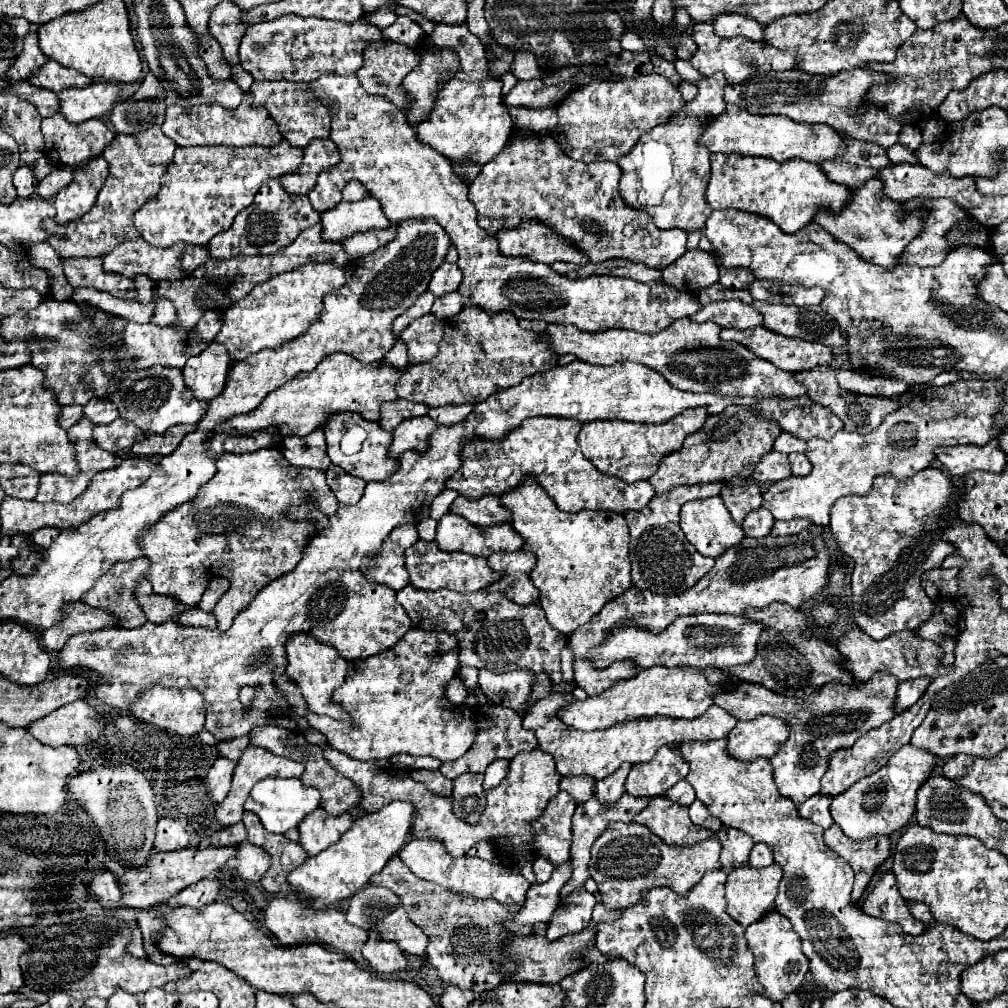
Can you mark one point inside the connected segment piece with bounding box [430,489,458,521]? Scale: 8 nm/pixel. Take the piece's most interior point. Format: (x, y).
(441, 505)

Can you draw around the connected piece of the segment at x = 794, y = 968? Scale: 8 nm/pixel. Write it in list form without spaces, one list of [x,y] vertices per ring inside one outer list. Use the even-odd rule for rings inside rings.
[[[772,909],[768,915],[764,915],[764,919],[760,919],[760,923],[746,927],[746,939],[756,957],[756,975],[766,997],[772,1001],[782,1001],[788,993],[794,993],[804,985],[808,973],[808,957],[802,953],[800,937],[792,929],[788,917]]]

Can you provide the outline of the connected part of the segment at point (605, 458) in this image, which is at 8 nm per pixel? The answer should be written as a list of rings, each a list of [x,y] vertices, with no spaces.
[[[694,407],[682,415],[676,415],[676,419],[670,419],[664,425],[652,427],[640,423],[584,423],[578,433],[578,445],[594,467],[600,469],[600,473],[618,477],[624,483],[636,483],[652,477],[658,463],[672,451],[678,451],[684,443],[684,437],[698,431],[706,419],[706,407]]]

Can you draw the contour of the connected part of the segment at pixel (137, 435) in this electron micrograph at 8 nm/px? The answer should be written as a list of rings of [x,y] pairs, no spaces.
[[[116,419],[108,425],[96,425],[94,427],[94,441],[112,453],[122,453],[128,451],[136,441],[146,439],[144,431],[140,431],[134,423],[128,423],[126,419]]]

